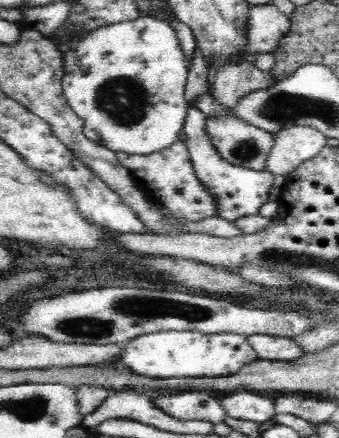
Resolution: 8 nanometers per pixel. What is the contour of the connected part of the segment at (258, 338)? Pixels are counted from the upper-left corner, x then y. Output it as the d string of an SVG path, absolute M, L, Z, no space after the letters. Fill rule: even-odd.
M255 333L255 335L247 336L247 341L252 351L261 360L293 361L307 354L293 341L293 337Z

